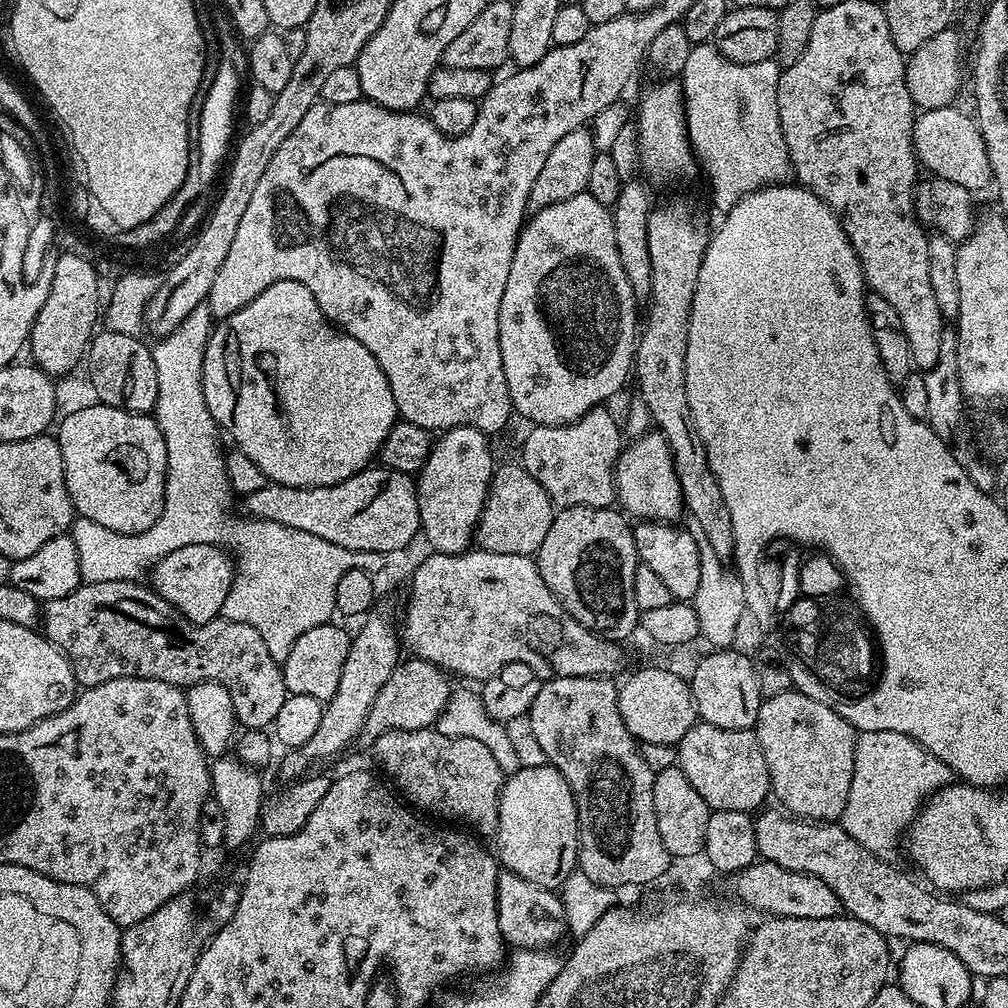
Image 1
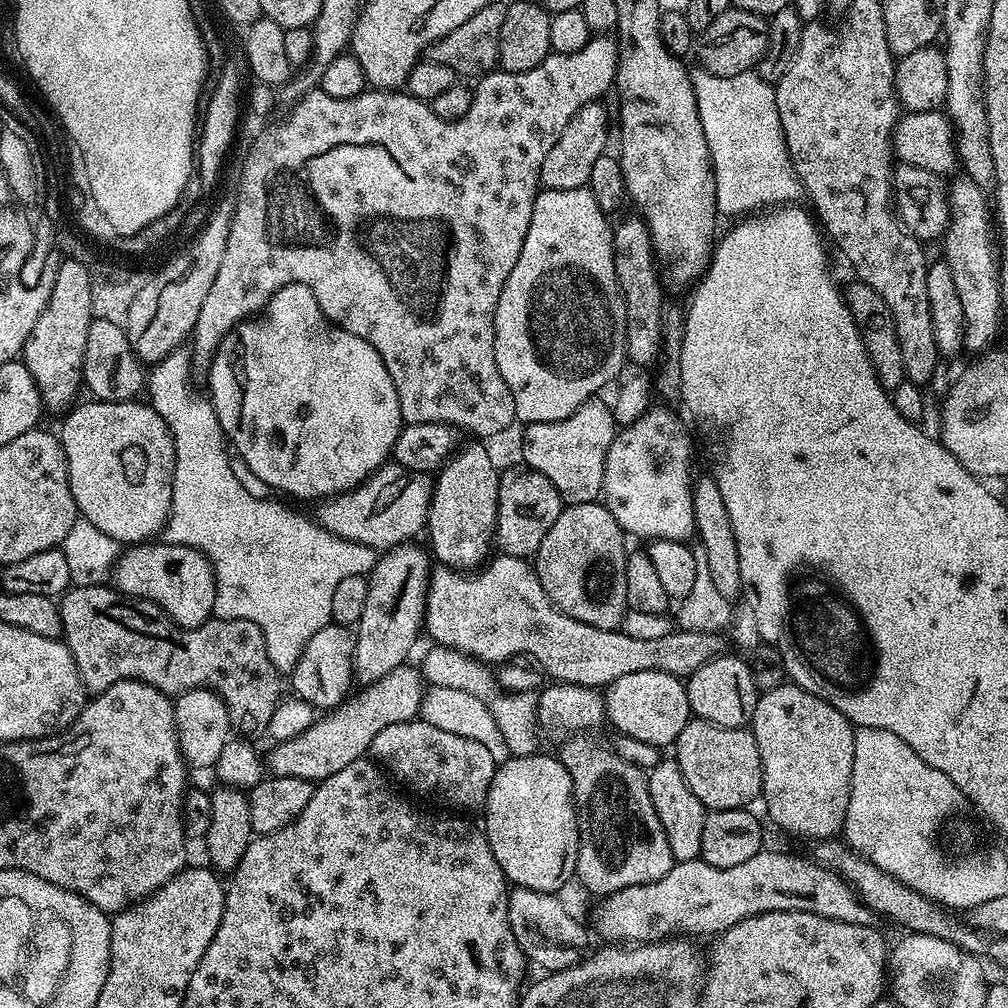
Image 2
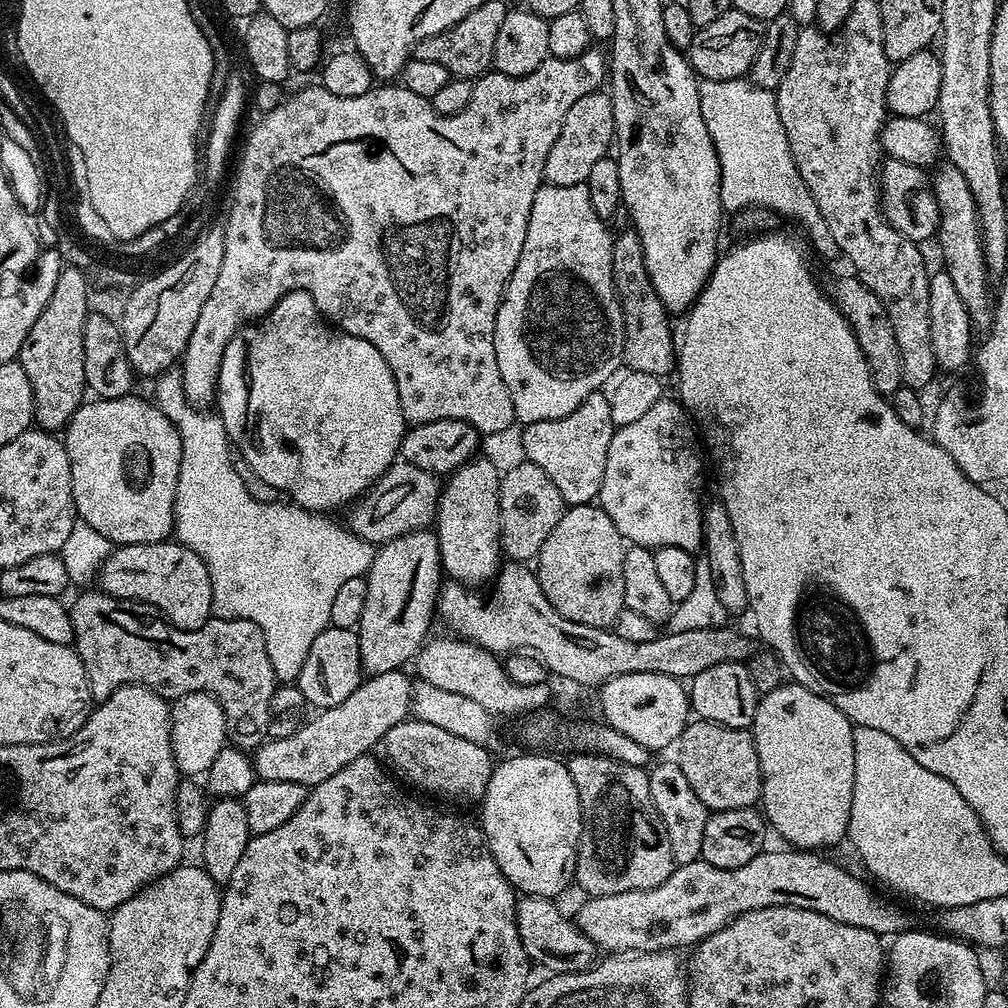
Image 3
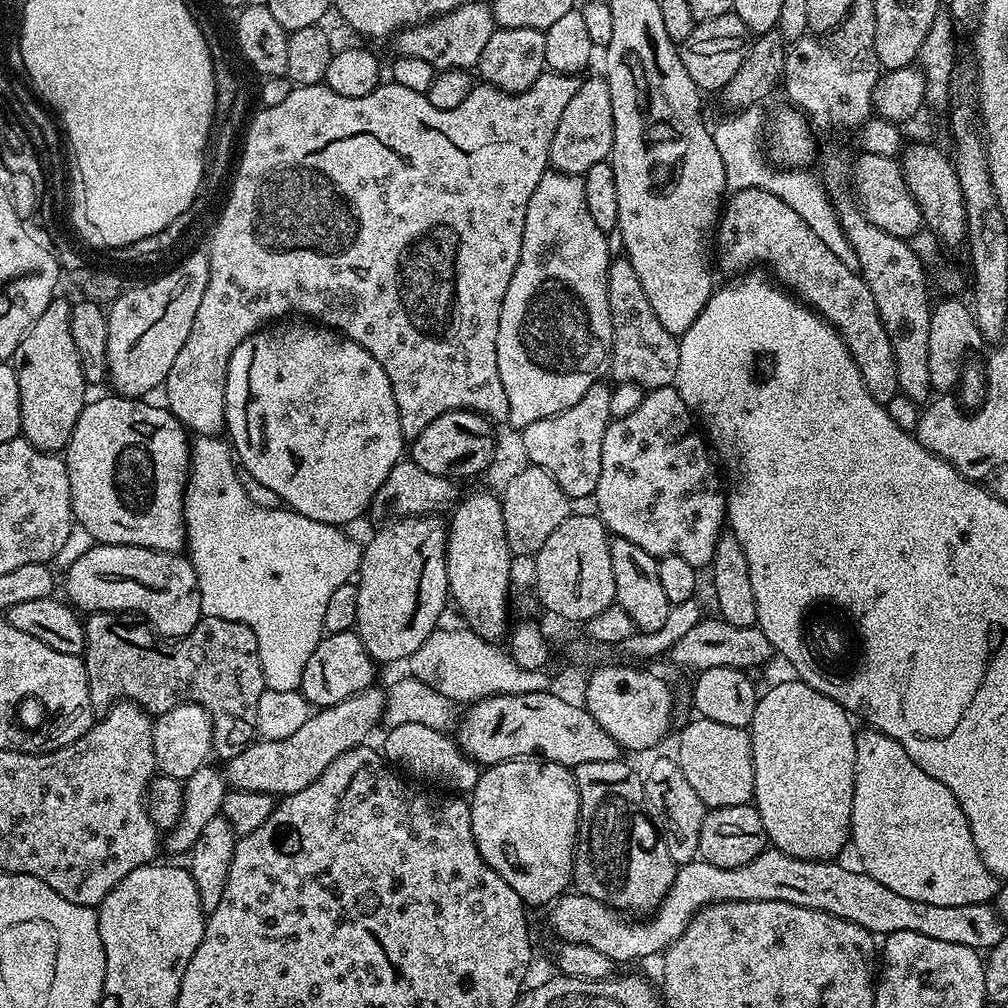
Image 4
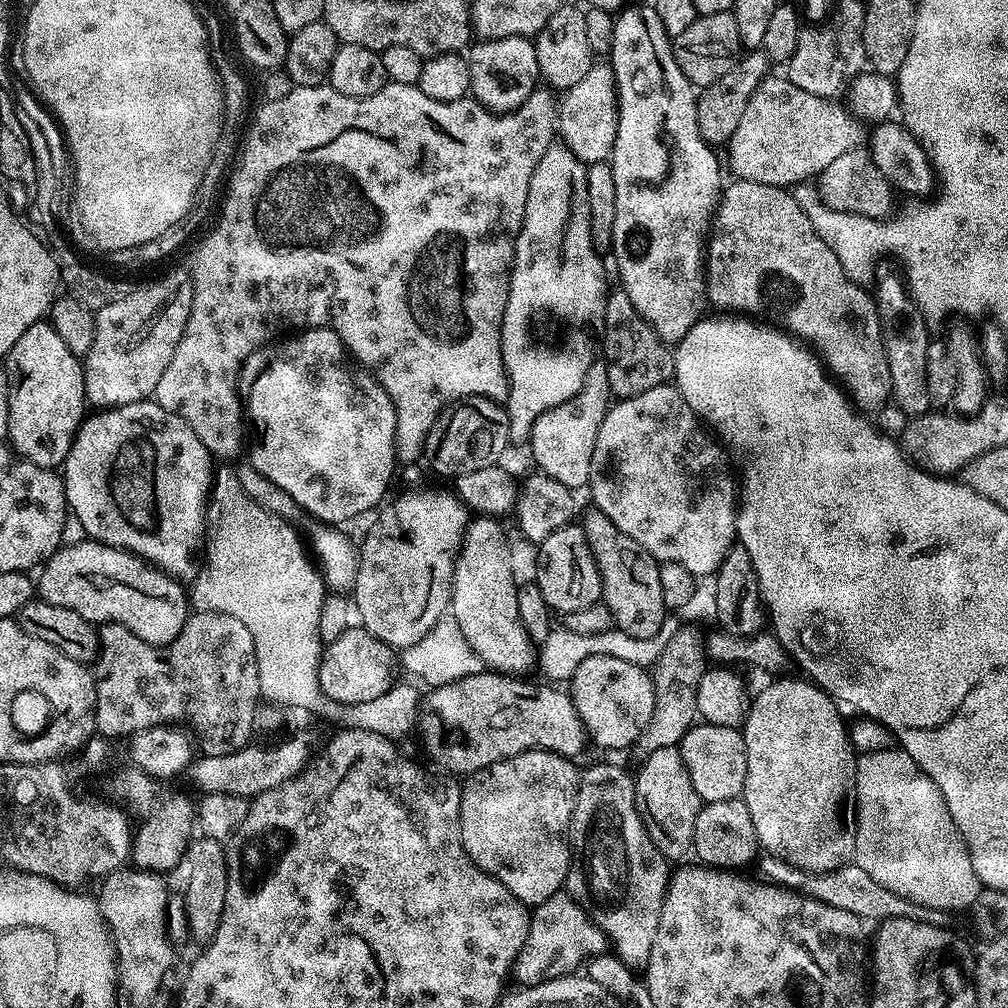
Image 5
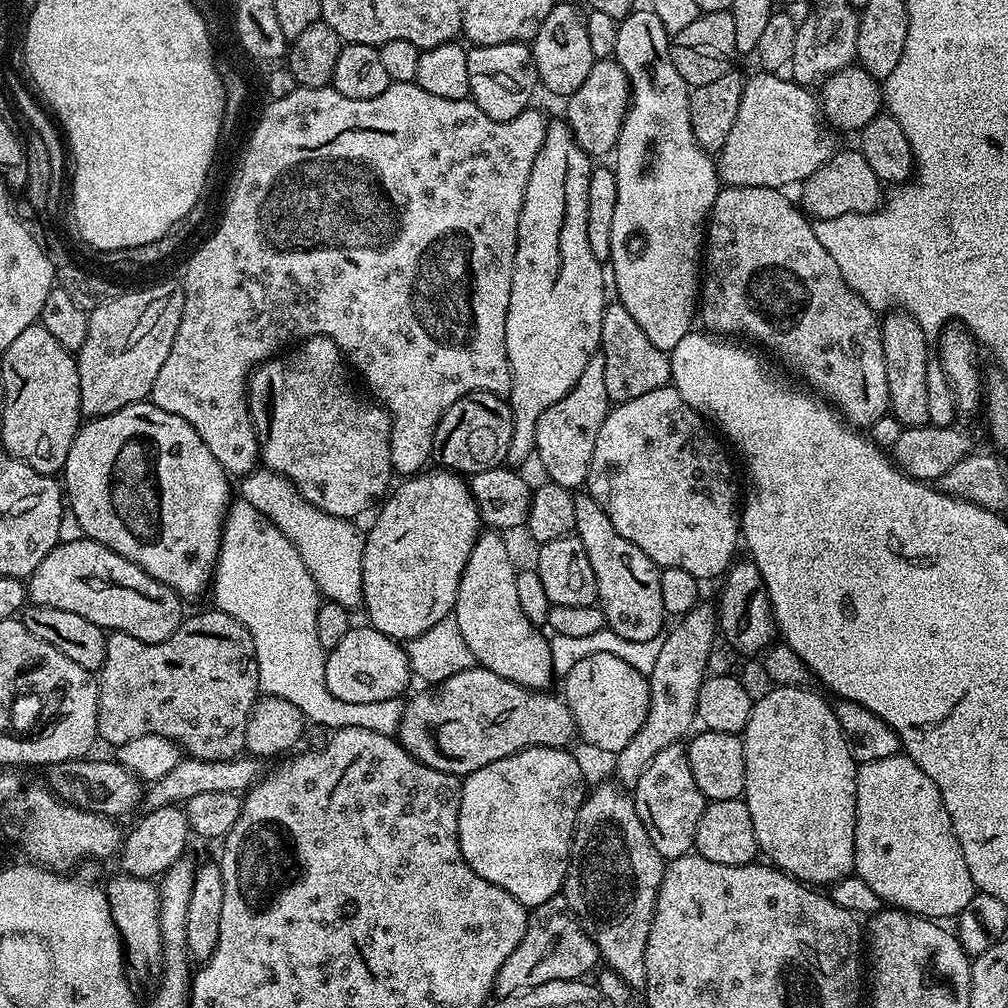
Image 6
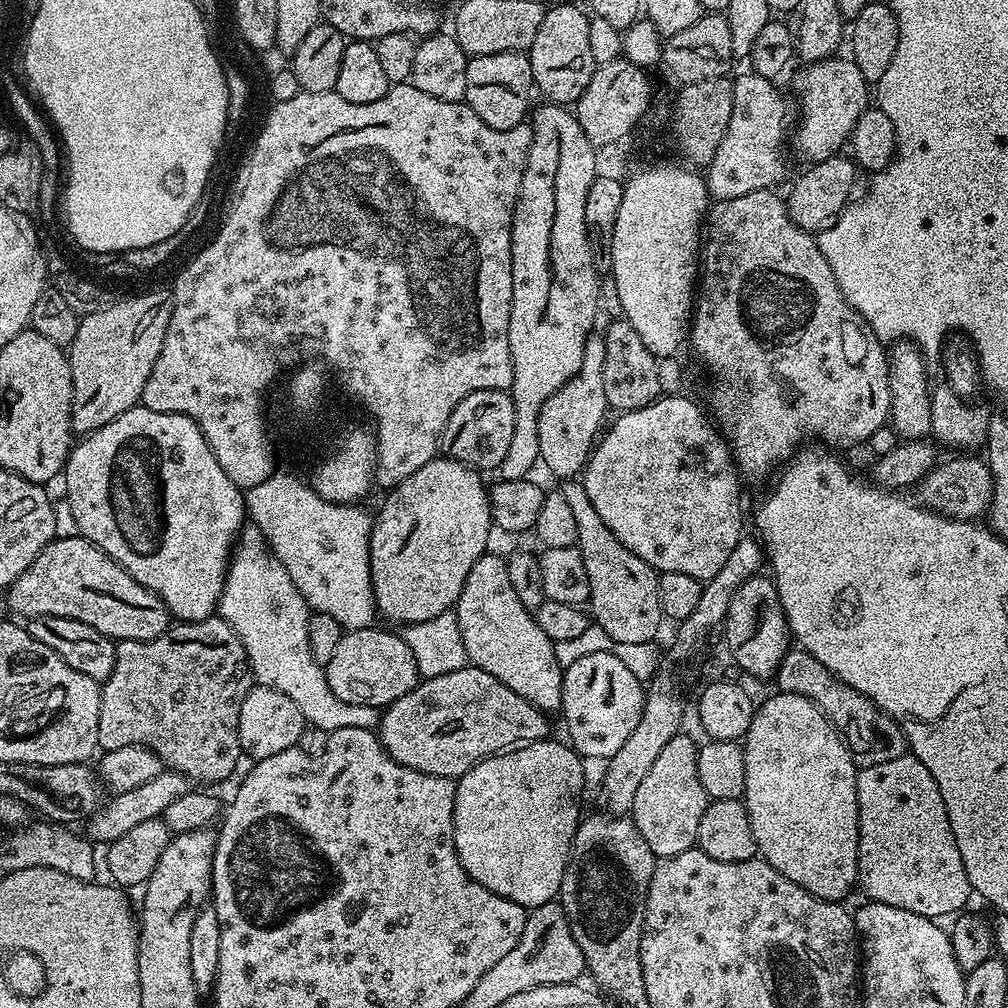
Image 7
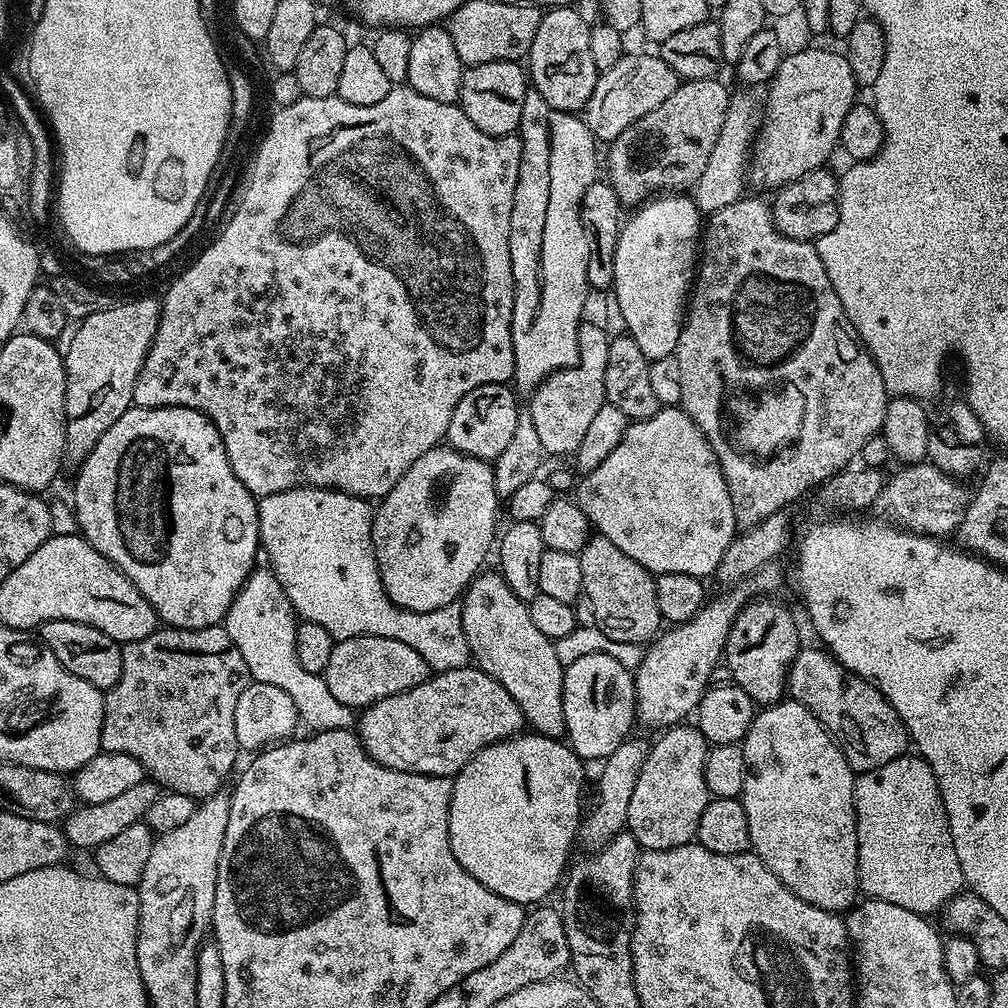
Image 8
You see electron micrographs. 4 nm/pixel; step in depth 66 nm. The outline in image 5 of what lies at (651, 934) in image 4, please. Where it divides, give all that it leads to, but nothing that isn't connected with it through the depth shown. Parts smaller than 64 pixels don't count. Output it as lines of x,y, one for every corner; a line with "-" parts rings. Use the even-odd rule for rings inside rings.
765,855
763,859
759,861
760,872
765,876
763,879
767,883
786,888
791,892
798,892
802,896
809,896
838,910
850,910
850,914
854,914
862,921
909,920
915,924
929,924
932,928
949,927
949,913
918,906
906,898
898,898
894,890
886,890
886,886
878,886
878,882
874,882
874,878
870,878
870,874
866,874
866,870
862,870
854,862
849,862
843,868
836,868
832,872
803,872
802,869
790,866
777,856
-
567,891
555,892
546,902
535,905
530,912
530,923
528,925
528,937
514,965
515,979
520,979
521,985
540,984
544,980
552,980
556,976
567,976
575,973
576,968
585,963
590,956
601,956
603,952
609,951
610,937
603,928
592,918
589,912
568,895

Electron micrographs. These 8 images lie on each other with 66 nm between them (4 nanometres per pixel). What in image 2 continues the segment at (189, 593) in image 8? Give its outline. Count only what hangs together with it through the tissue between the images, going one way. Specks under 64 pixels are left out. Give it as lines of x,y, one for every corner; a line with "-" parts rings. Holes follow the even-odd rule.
130,400
121,404
91,403
77,403
67,413
69,416
65,418
64,425
58,428
60,444
64,447
68,463
70,494
74,494
77,513
83,519
94,522
102,534
110,534
110,538
121,545
135,546
151,541
155,537
152,535
155,532
157,535
167,524
168,514
172,511
174,442
170,430
151,403
140,404

